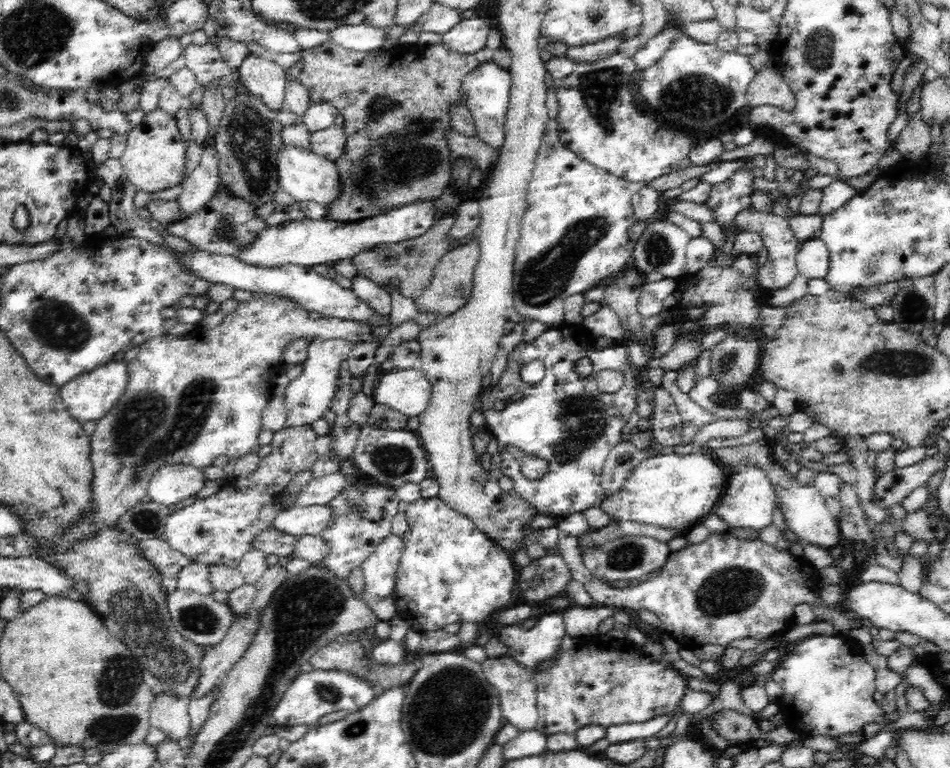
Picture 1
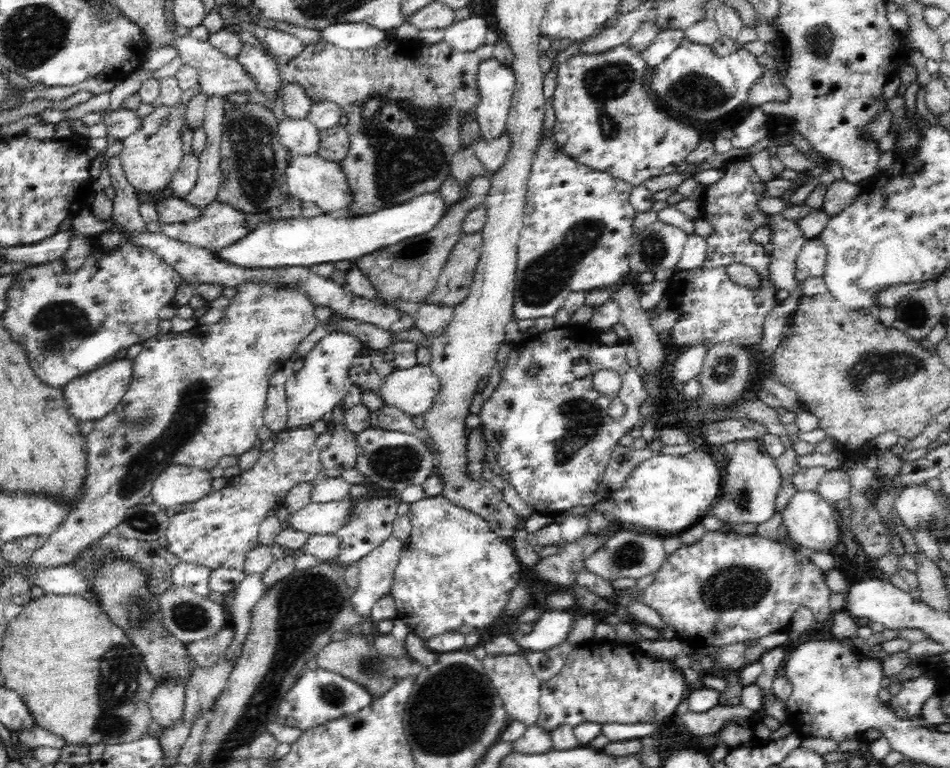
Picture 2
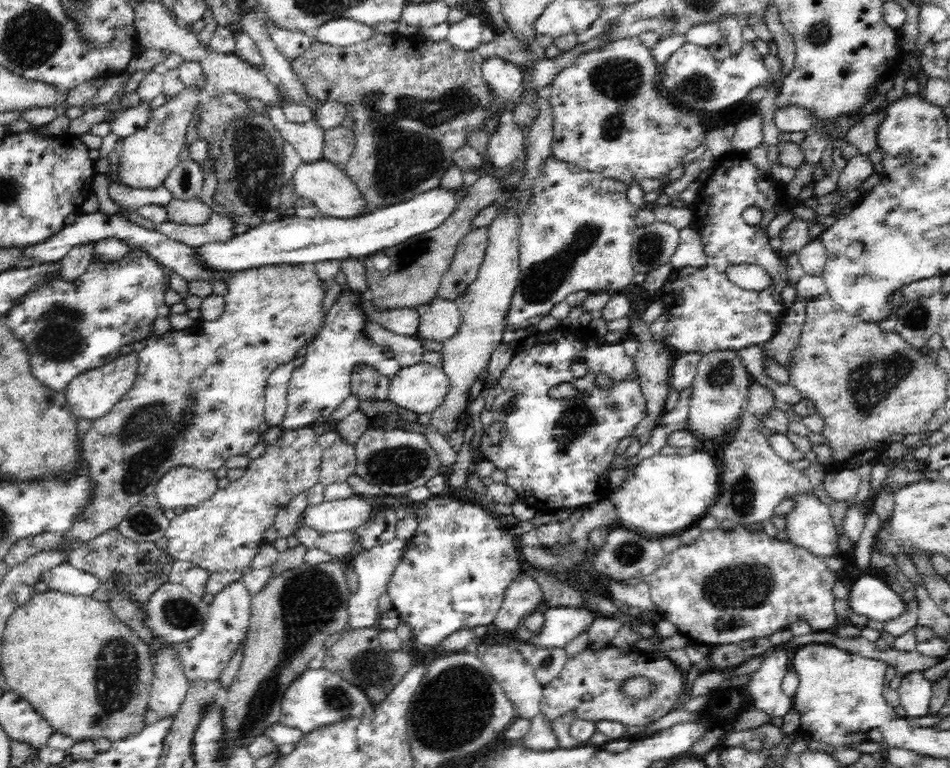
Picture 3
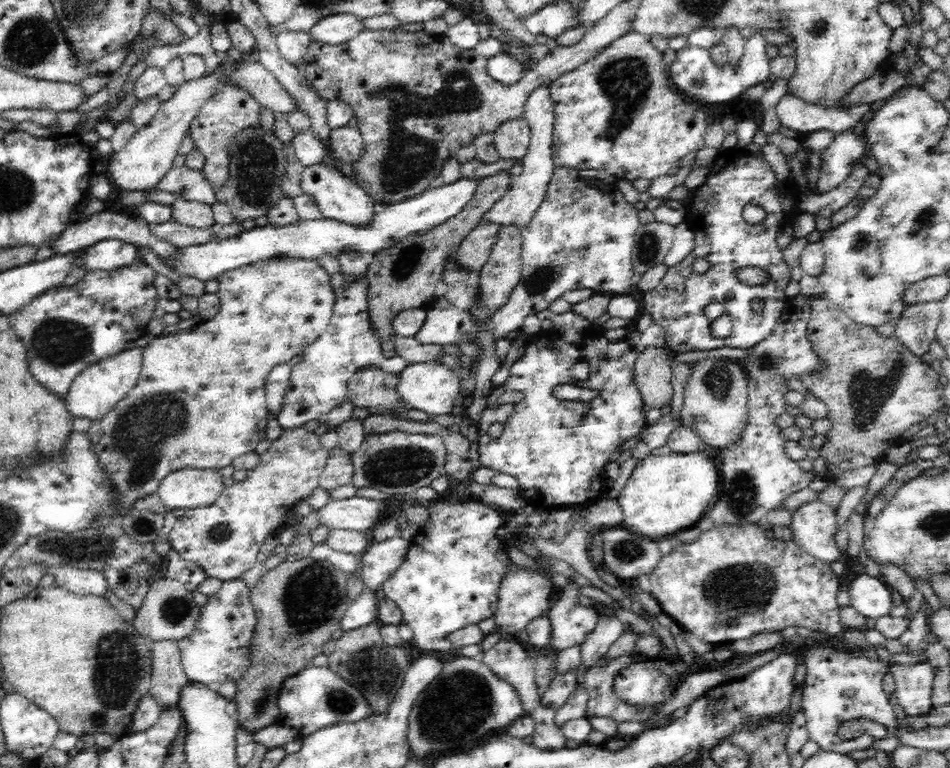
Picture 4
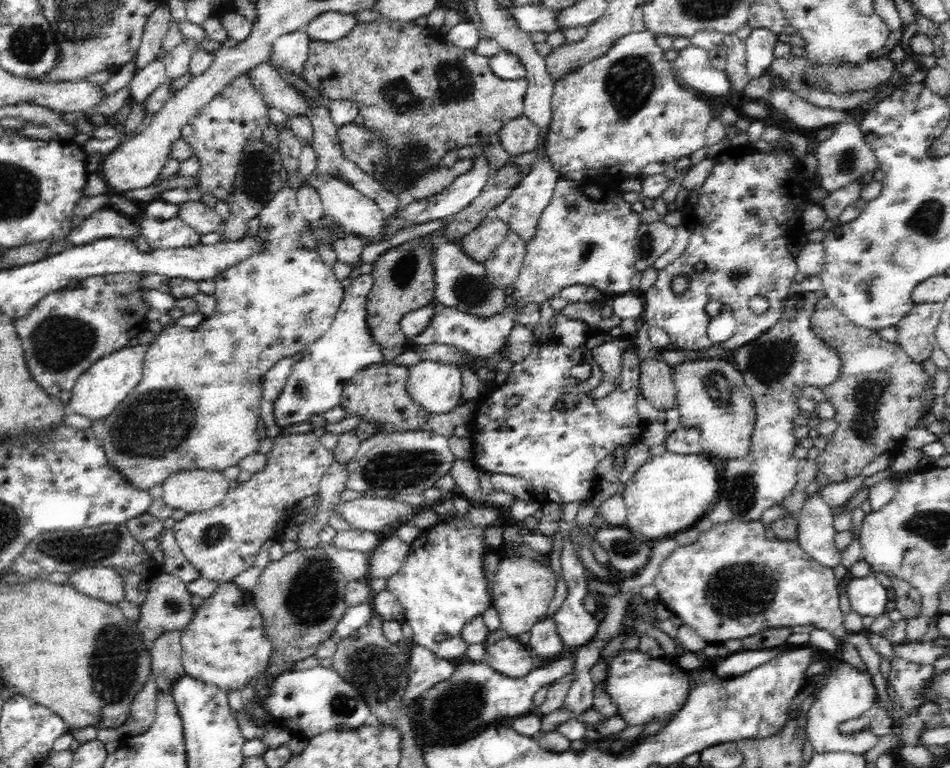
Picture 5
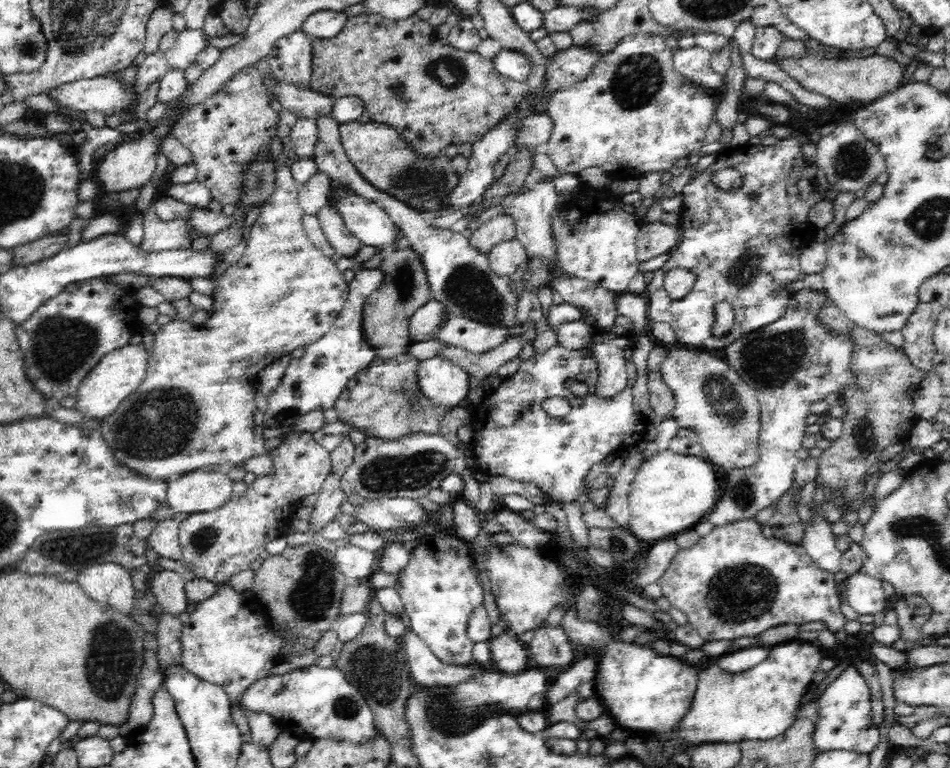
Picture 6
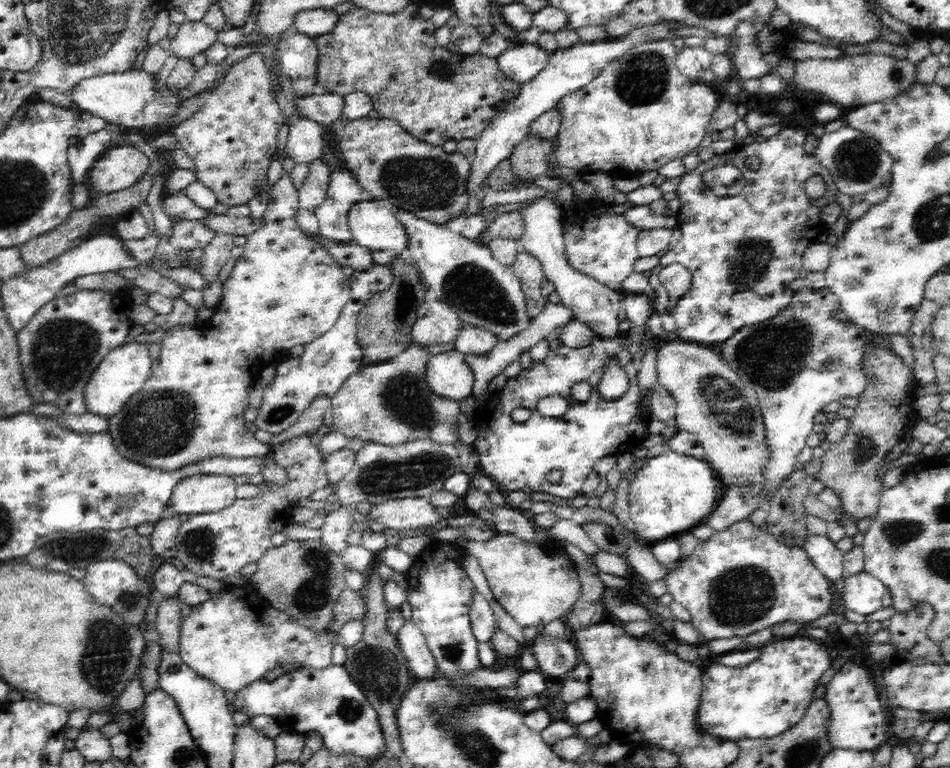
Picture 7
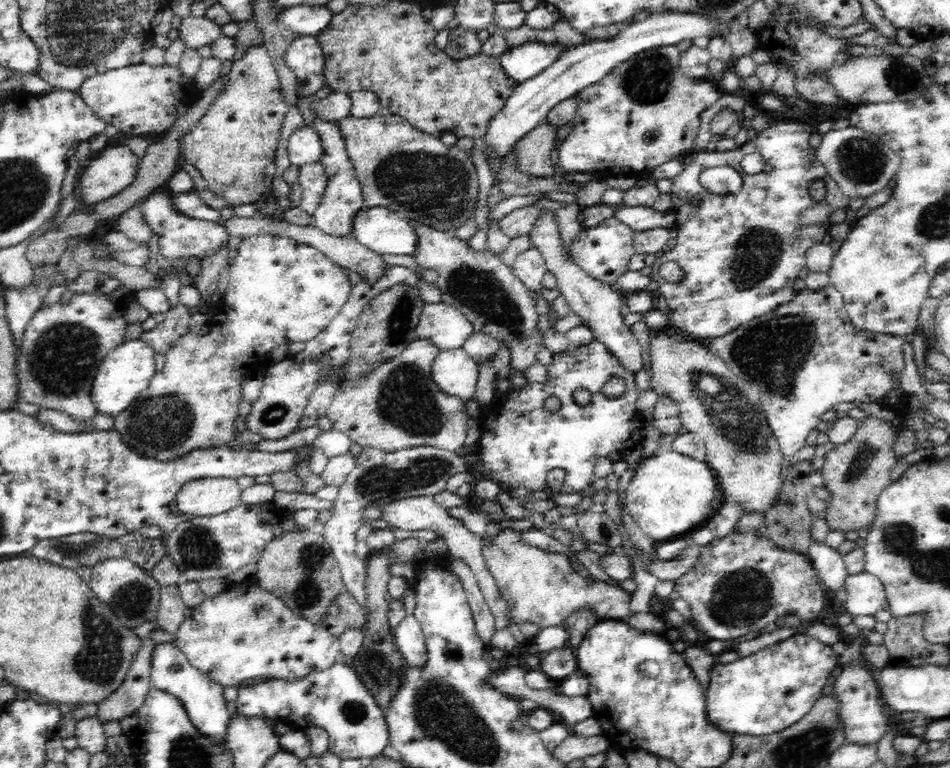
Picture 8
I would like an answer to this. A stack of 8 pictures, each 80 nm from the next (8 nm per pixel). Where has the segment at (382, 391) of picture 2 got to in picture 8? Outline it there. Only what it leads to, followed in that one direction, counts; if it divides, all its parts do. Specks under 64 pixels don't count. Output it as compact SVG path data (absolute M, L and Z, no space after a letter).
M462 348L441 350L431 364L431 378L438 390L447 395L472 400L478 380L478 363Z

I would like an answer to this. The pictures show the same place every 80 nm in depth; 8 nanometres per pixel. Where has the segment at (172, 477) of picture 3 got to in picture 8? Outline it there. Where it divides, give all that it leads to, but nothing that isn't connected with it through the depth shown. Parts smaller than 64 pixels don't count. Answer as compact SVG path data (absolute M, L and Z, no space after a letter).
M196 477L175 494L178 510L192 517L216 516L241 503L240 486L234 478Z

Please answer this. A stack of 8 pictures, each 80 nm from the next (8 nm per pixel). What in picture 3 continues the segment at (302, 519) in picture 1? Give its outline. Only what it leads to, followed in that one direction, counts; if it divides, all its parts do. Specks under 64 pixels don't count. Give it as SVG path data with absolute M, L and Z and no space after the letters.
M354 494L345 499L308 505L302 512L304 524L322 534L350 531L370 520L374 502L374 499Z

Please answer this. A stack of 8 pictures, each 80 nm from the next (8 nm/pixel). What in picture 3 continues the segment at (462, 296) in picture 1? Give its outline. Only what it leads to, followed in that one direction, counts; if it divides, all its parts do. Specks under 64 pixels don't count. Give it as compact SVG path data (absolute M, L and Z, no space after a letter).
M480 227L460 241L442 278L438 298L456 302L462 299L462 294L466 294L470 284L476 280L486 254L487 236L487 228Z

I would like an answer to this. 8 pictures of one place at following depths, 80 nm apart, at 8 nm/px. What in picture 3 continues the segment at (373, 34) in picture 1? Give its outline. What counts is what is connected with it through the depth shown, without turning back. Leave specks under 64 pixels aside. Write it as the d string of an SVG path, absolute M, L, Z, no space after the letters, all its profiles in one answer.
M332 19L328 23L322 24L313 33L313 40L332 46L350 46L360 41L369 39L374 33L374 27L359 23L352 19Z

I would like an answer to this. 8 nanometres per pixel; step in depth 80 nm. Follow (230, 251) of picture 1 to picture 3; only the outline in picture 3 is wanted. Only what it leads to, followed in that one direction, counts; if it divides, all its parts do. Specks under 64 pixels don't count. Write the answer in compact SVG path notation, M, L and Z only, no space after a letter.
M212 216L202 225L175 224L164 222L156 225L156 231L176 242L192 247L201 247L210 243L225 243L232 239L232 220Z

